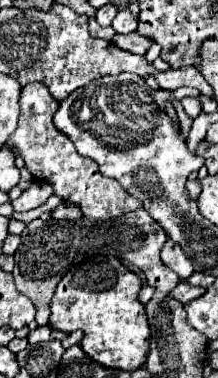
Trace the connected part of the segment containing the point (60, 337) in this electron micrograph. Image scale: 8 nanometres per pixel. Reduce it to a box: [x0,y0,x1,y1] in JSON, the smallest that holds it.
[28,325,66,345]

